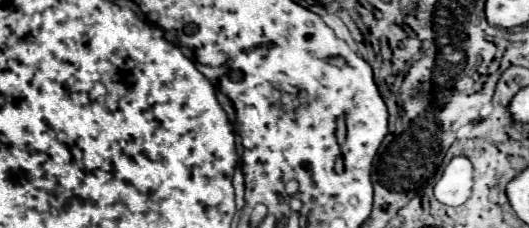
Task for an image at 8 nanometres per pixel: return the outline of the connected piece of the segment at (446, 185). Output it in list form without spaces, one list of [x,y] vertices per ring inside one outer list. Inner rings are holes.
[[[453,158],[441,180],[435,184],[433,192],[435,192],[435,198],[441,202],[441,204],[447,204],[447,206],[461,206],[467,202],[469,194],[471,194],[471,184],[473,184],[473,167],[471,162],[467,158]]]

